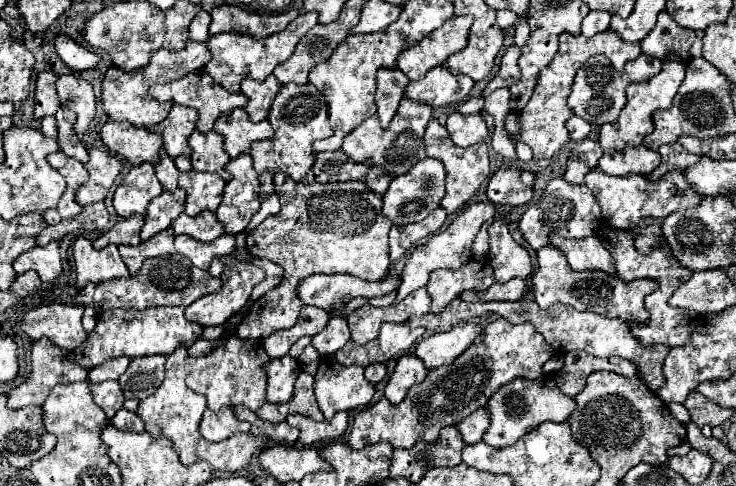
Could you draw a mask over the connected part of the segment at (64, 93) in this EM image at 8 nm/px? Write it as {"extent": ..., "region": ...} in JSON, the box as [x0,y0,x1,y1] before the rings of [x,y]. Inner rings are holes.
{"extent":[56,74,96,136],"region":[[[66,74],[58,78],[56,88],[62,106],[76,112],[74,132],[82,136],[96,114],[96,98],[90,82],[86,82],[80,74]]]}

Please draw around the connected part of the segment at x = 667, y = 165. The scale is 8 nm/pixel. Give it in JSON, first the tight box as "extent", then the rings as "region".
{"extent":[644,142,700,180],"region":[[[678,142],[663,145],[658,149],[658,153],[661,155],[660,168],[656,168],[656,172],[652,172],[652,176],[644,176],[648,180],[660,180],[660,176],[664,176],[676,168],[686,170],[688,166],[694,166],[700,160],[698,156],[688,152],[684,146],[680,146]]]}

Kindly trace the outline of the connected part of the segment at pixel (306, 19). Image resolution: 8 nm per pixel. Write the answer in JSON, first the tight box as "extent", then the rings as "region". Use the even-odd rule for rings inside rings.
{"extent":[204,12,318,92],"region":[[[304,12],[300,14],[294,22],[288,24],[288,28],[284,28],[278,34],[266,36],[264,40],[256,40],[254,36],[244,36],[244,34],[214,34],[206,40],[208,50],[212,52],[212,60],[204,66],[204,70],[212,76],[212,80],[216,80],[216,84],[220,84],[224,90],[228,92],[240,92],[240,80],[244,78],[252,78],[252,80],[266,80],[272,70],[282,64],[284,60],[288,60],[298,44],[298,40],[318,22],[316,12]]]}

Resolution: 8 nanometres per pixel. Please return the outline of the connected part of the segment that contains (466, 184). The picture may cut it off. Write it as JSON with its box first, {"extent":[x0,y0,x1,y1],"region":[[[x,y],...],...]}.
{"extent":[424,118,490,214],"region":[[[432,118],[426,128],[424,135],[426,146],[426,154],[430,158],[436,158],[444,164],[446,168],[446,194],[440,202],[440,206],[446,210],[446,214],[454,214],[460,208],[464,208],[464,204],[470,202],[470,198],[476,194],[476,190],[480,188],[480,184],[488,178],[490,174],[490,162],[488,162],[488,144],[474,144],[472,148],[460,148],[456,146],[446,128],[440,126],[437,119]]]}

